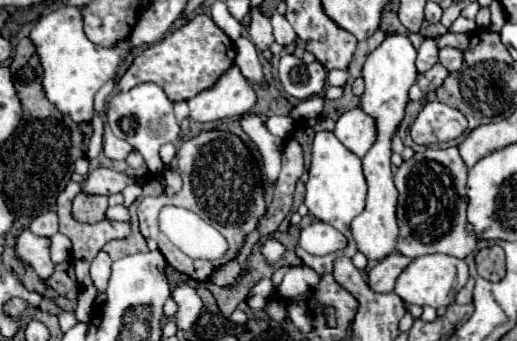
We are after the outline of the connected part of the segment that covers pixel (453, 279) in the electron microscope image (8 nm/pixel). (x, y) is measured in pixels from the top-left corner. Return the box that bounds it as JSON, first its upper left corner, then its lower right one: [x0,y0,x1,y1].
[394,255,468,307]

